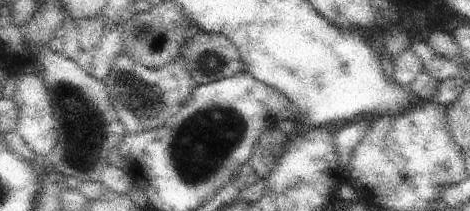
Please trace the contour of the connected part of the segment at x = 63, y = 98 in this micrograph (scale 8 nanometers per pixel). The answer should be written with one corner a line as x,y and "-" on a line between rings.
49,45
42,47
36,56
42,64
41,71
60,123
60,134
49,157
53,167
63,175
73,175
81,181
101,181
103,170
112,164
113,156
126,134
105,84
82,68
81,62
67,59
62,52
55,53

